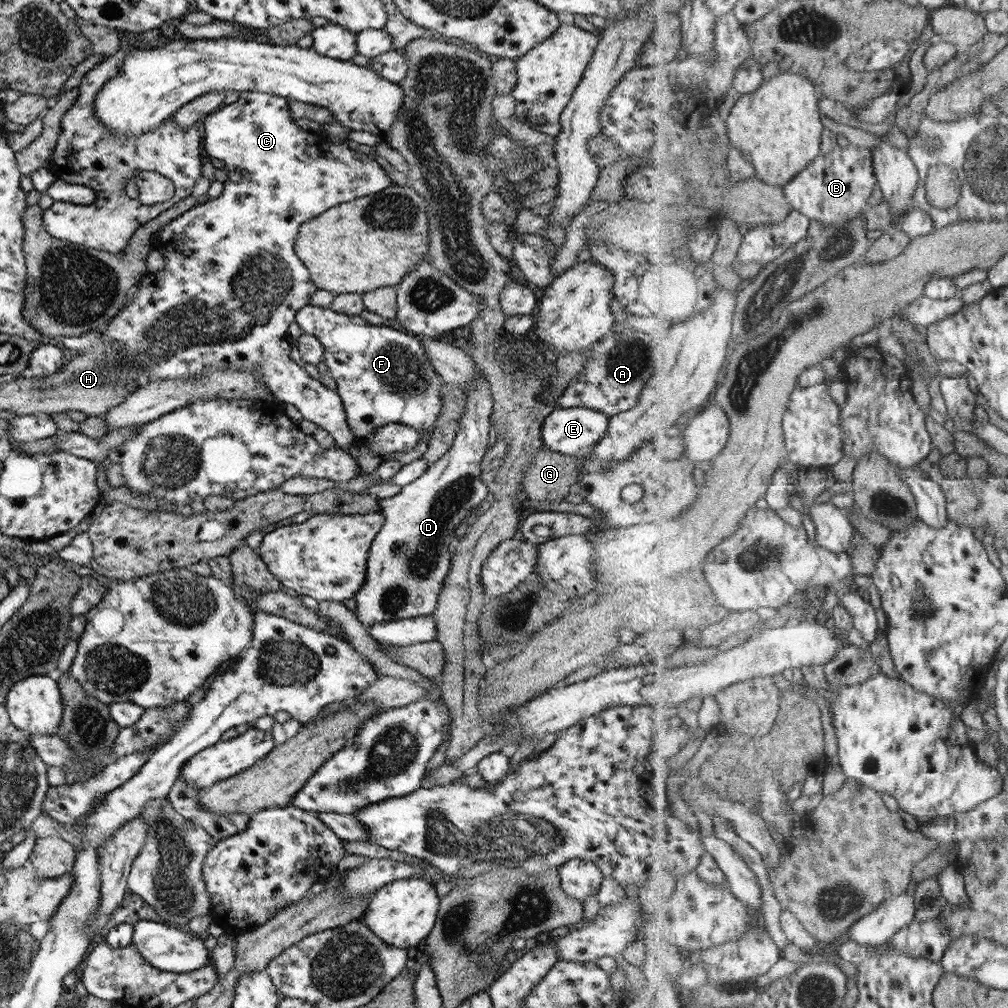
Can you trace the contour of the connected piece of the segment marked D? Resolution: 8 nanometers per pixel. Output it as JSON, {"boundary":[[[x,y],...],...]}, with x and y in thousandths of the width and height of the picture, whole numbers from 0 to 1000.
{"boundary":[[[475,372],[472,378],[460,387],[462,404],[451,437],[432,459],[410,476],[402,480],[396,489],[382,495],[375,495],[376,507],[381,517],[368,537],[363,555],[362,575],[358,583],[349,591],[352,595],[352,613],[362,622],[377,617],[390,617],[400,614],[428,610],[432,605],[435,589],[447,562],[447,553],[451,537],[447,531],[451,523],[465,510],[467,504],[475,500],[485,489],[481,479],[477,477],[478,467],[475,459],[482,448],[485,417],[488,411],[488,393],[484,386],[482,374]]]}

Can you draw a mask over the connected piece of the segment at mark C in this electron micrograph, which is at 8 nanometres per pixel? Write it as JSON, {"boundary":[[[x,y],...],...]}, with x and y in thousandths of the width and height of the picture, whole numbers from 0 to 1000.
{"boundary":[[[245,90],[238,91],[235,98],[228,103],[222,104],[217,109],[213,108],[208,111],[201,119],[201,149],[204,155],[215,157],[222,163],[222,169],[225,171],[225,177],[220,181],[221,187],[219,192],[213,196],[205,198],[201,202],[188,206],[186,210],[182,210],[178,215],[168,218],[153,232],[152,247],[157,254],[162,254],[163,265],[152,271],[147,271],[141,275],[139,280],[130,287],[130,295],[132,298],[124,307],[118,309],[109,319],[104,323],[99,334],[99,339],[103,342],[110,342],[115,351],[109,354],[105,359],[105,364],[112,362],[115,366],[122,366],[125,369],[123,376],[125,380],[130,378],[138,383],[152,380],[157,377],[166,376],[188,376],[194,374],[201,366],[209,365],[226,365],[226,368],[239,366],[245,370],[251,370],[265,384],[265,387],[278,400],[285,400],[292,404],[301,417],[310,419],[318,427],[326,430],[332,438],[332,442],[342,445],[344,441],[352,438],[344,421],[342,421],[342,413],[339,399],[336,392],[328,386],[324,386],[315,377],[305,371],[301,362],[294,360],[286,352],[290,339],[285,333],[285,324],[292,318],[293,310],[300,304],[303,304],[313,290],[313,283],[307,278],[305,266],[297,258],[292,251],[292,240],[296,231],[297,223],[313,214],[316,214],[318,210],[322,210],[325,206],[334,204],[335,202],[370,192],[384,187],[387,184],[385,175],[381,169],[374,164],[374,161],[360,152],[352,151],[344,146],[344,142],[333,143],[325,141],[318,133],[306,132],[298,128],[291,122],[291,115],[287,113],[285,100],[278,95],[271,95],[262,91]]]}

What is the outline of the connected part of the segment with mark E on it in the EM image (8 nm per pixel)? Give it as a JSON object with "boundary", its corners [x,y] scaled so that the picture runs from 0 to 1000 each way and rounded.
{"boundary":[[[579,404],[551,405],[537,421],[538,443],[557,451],[570,451],[598,435],[603,415]]]}

